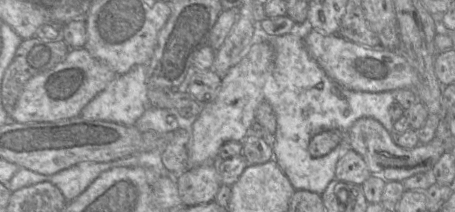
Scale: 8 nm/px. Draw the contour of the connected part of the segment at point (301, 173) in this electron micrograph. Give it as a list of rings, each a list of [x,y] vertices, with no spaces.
[[[306,19],[293,27],[291,32],[271,36],[262,34],[257,40],[269,40],[274,48],[274,64],[263,87],[267,101],[277,119],[273,159],[290,180],[295,190],[307,190],[322,195],[328,184],[335,179],[338,160],[351,149],[344,138],[331,152],[313,157],[308,145],[313,136],[326,130],[339,129],[347,132],[362,117],[379,121],[392,135],[393,121],[390,106],[395,101],[392,91],[366,92],[349,90],[327,76],[309,54],[304,38],[314,28]]]

